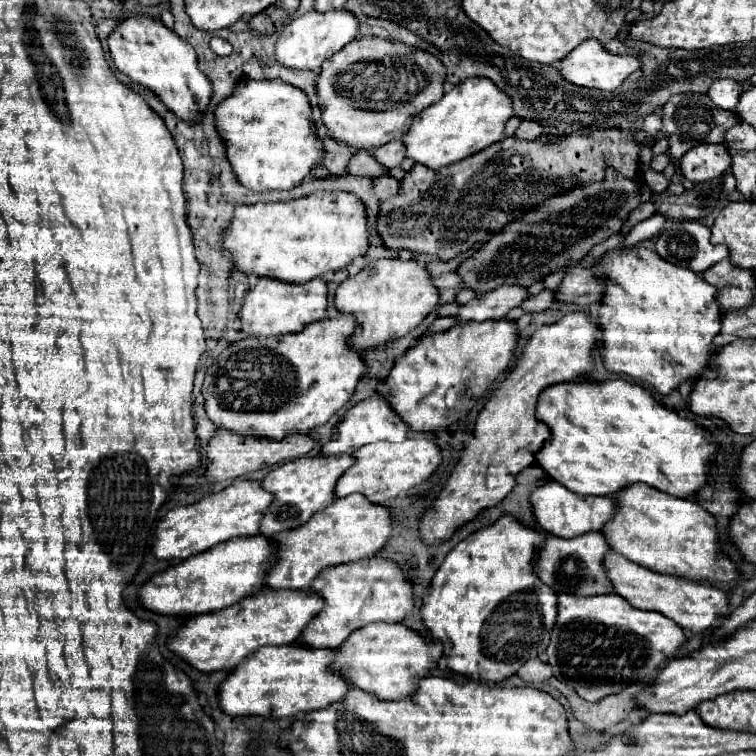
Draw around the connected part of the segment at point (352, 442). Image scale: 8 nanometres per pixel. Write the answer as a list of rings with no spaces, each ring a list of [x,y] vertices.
[[[373,395],[357,405],[353,405],[343,419],[333,427],[333,435],[331,439],[321,447],[321,455],[337,455],[337,453],[353,453],[355,449],[367,445],[367,443],[375,443],[375,441],[403,441],[407,439],[409,427],[389,409],[387,401]]]

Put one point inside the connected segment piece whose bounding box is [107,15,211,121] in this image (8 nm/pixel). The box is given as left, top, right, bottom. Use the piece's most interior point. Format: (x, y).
(142, 47)

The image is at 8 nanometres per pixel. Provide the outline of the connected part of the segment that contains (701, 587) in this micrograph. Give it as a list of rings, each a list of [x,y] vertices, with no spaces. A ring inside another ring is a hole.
[[[607,551],[603,557],[603,565],[607,571],[607,579],[613,585],[613,591],[627,599],[635,609],[641,611],[657,611],[669,619],[673,619],[683,631],[687,633],[701,633],[707,627],[713,625],[719,617],[725,615],[729,603],[723,591],[709,583],[699,583],[683,577],[673,577],[673,575],[661,575],[655,573],[643,565],[637,565],[623,555],[615,551]]]

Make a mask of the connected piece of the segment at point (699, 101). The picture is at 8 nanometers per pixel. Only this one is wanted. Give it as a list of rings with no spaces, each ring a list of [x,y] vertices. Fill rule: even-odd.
[[[673,95],[661,109],[663,113],[663,127],[661,127],[661,135],[659,137],[667,137],[669,139],[669,147],[667,147],[667,155],[671,157],[671,163],[677,165],[679,159],[695,145],[701,143],[723,143],[723,131],[727,131],[727,127],[733,127],[735,121],[739,121],[735,117],[735,113],[731,111],[719,111],[711,99],[707,99],[707,95]]]

